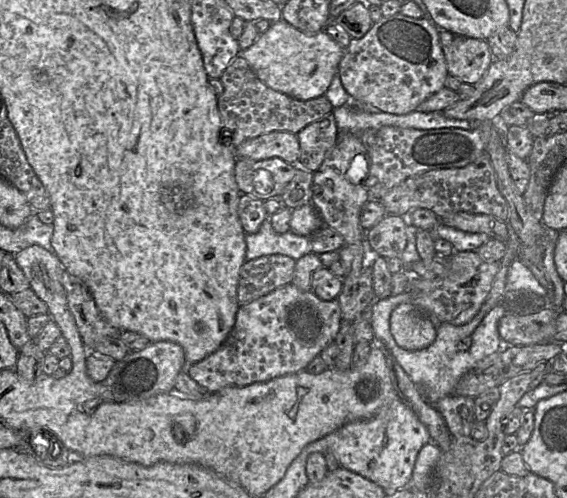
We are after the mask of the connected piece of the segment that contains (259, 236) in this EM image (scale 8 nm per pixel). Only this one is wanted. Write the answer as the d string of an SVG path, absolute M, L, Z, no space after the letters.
M266 219L254 234L245 235L246 261L262 256L280 254L294 260L312 252L309 237L299 236L290 230L283 234L274 231Z

